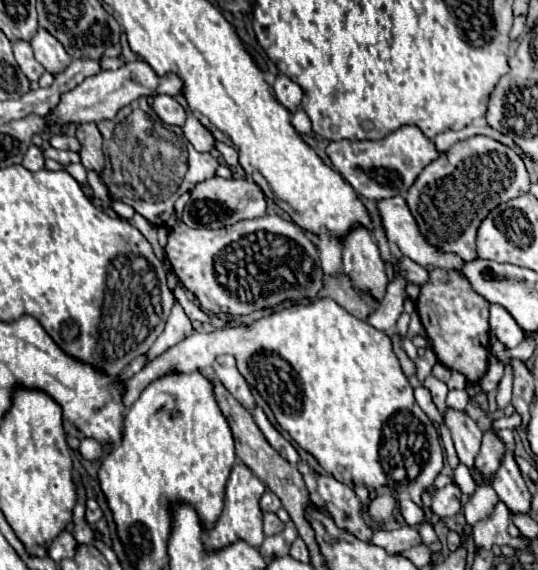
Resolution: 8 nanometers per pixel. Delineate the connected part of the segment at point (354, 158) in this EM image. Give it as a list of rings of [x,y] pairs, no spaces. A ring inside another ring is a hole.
[[[401,127],[379,141],[331,141],[325,149],[325,153],[331,159],[333,169],[337,169],[359,195],[381,201],[395,195],[405,197],[407,189],[415,183],[419,173],[429,165],[433,159],[437,159],[437,151],[431,139],[427,139],[419,127]],[[405,159],[411,159],[411,167],[405,165]]]

